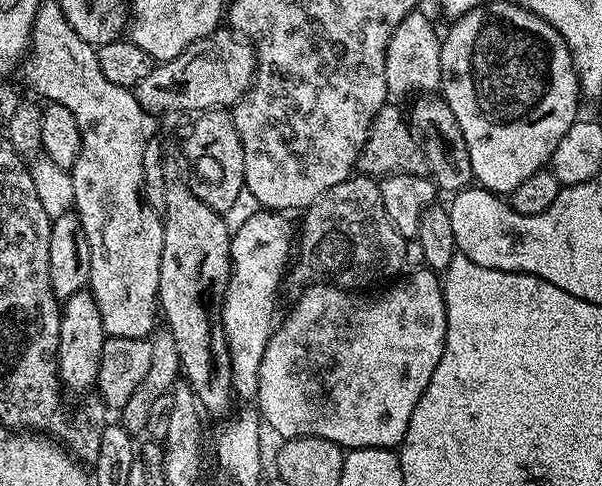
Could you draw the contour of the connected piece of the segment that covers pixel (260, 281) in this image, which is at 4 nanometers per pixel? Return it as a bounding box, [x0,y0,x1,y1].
[222,210,294,401]

